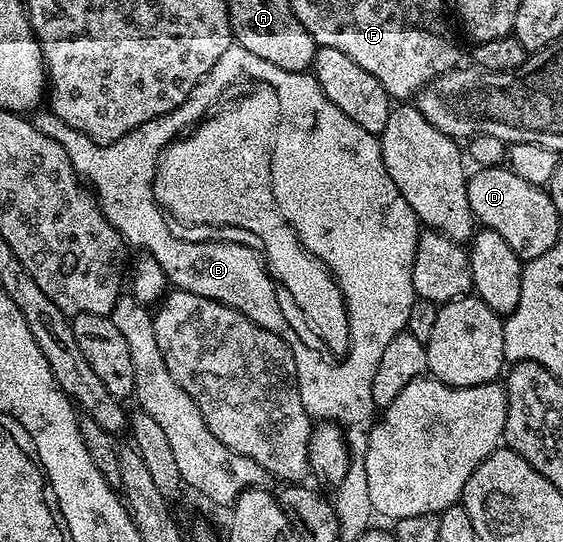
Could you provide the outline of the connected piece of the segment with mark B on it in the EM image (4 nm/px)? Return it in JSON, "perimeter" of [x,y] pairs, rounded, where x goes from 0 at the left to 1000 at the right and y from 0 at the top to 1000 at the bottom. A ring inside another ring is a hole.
{"perimeter":[[[417,79],[400,94],[394,109],[387,109],[387,116],[380,116],[362,148],[348,155],[341,173],[314,201],[252,227],[252,234],[194,268],[167,264],[167,256],[110,227],[110,220],[89,205],[59,207],[53,221],[60,234],[67,234],[67,242],[75,242],[75,249],[89,249],[89,256],[110,264],[110,279],[124,286],[124,301],[135,310],[137,321],[160,343],[172,378],[185,391],[185,402],[220,435],[229,454],[243,452],[261,472],[281,478],[293,511],[311,531],[416,566],[453,600],[472,611],[488,611],[512,635],[515,648],[526,655],[533,727],[547,768],[570,779],[595,779],[611,793],[623,836],[620,867],[629,899],[629,880],[639,880],[639,871],[647,867],[654,801],[671,769],[664,744],[664,690],[671,685],[671,670],[686,640],[709,614],[723,609],[728,566],[735,566],[742,554],[732,502],[750,417],[739,406],[728,375],[714,367],[714,352],[700,345],[693,315],[686,315],[673,251],[636,234],[622,212],[607,212],[607,205],[600,205],[600,197],[579,183],[572,161],[552,133],[501,131],[501,124],[487,124],[487,116],[458,109],[458,101]]]}

